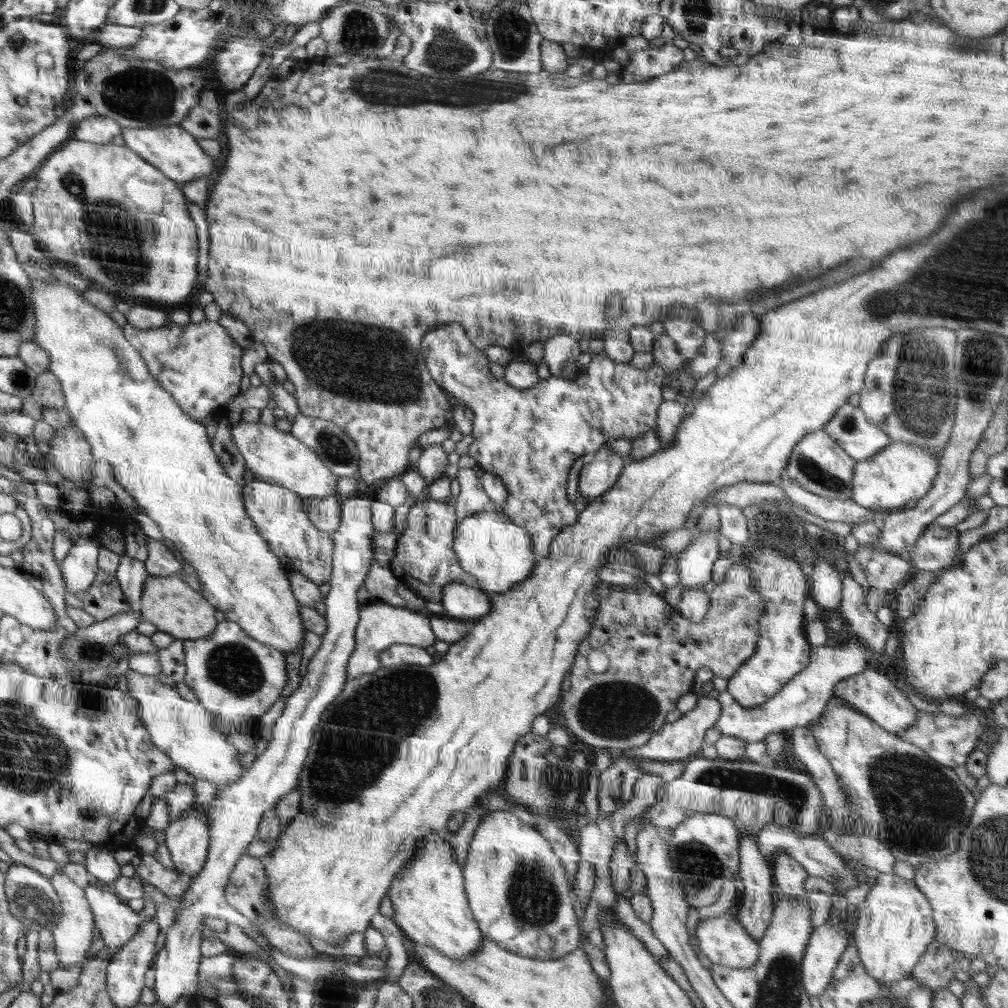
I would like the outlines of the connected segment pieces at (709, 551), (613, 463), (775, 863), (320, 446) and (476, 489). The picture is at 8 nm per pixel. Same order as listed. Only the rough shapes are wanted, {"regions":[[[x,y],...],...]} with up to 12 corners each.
{"regions":[[[717,532],[696,536],[678,560],[684,588],[705,585],[720,556]],[[610,444],[580,470],[578,491],[586,504],[618,481],[624,457]],[[788,853],[772,861],[781,893],[805,896],[805,868]],[[300,414],[290,434],[337,477],[359,470],[357,446],[337,424]],[[459,469],[460,494],[454,501],[459,520],[490,508],[481,478]]]}

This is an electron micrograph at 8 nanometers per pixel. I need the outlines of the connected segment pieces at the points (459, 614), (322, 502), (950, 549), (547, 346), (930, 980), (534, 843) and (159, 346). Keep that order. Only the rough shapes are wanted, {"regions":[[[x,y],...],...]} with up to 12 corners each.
{"regions":[[[462,583],[443,586],[446,616],[480,620],[497,593]],[[338,496],[305,498],[312,525],[332,536],[341,522]],[[930,524],[906,560],[915,571],[958,566],[956,528]],[[558,334],[543,343],[551,376],[577,378],[578,341]],[[932,940],[914,966],[924,988],[946,988],[955,978],[952,948]],[[489,811],[463,864],[487,939],[538,960],[580,945],[540,831]],[[216,321],[127,323],[148,372],[196,422],[241,392],[243,348]]]}

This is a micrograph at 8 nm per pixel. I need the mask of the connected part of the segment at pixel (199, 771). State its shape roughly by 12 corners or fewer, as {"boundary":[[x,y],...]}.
{"boundary":[[131,668],[152,740],[176,768],[220,788],[238,751],[158,676]]}

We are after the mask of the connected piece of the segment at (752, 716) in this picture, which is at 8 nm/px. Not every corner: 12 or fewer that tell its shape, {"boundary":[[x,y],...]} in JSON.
{"boundary":[[851,630],[816,647],[768,702],[718,694],[721,736],[758,742],[820,718],[836,684],[867,669]]}

